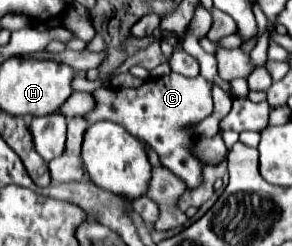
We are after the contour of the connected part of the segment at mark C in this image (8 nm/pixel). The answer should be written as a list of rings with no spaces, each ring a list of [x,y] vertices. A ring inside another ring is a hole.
[[[168,74],[162,78],[150,78],[140,88],[122,88],[122,90],[94,90],[94,98],[98,100],[96,110],[86,114],[88,124],[98,120],[110,120],[122,124],[132,136],[148,142],[160,156],[160,162],[170,168],[176,176],[182,176],[188,188],[194,188],[202,182],[202,164],[190,156],[190,144],[194,144],[194,136],[182,132],[184,126],[196,124],[212,112],[212,84],[204,78],[184,78],[180,74]]]

